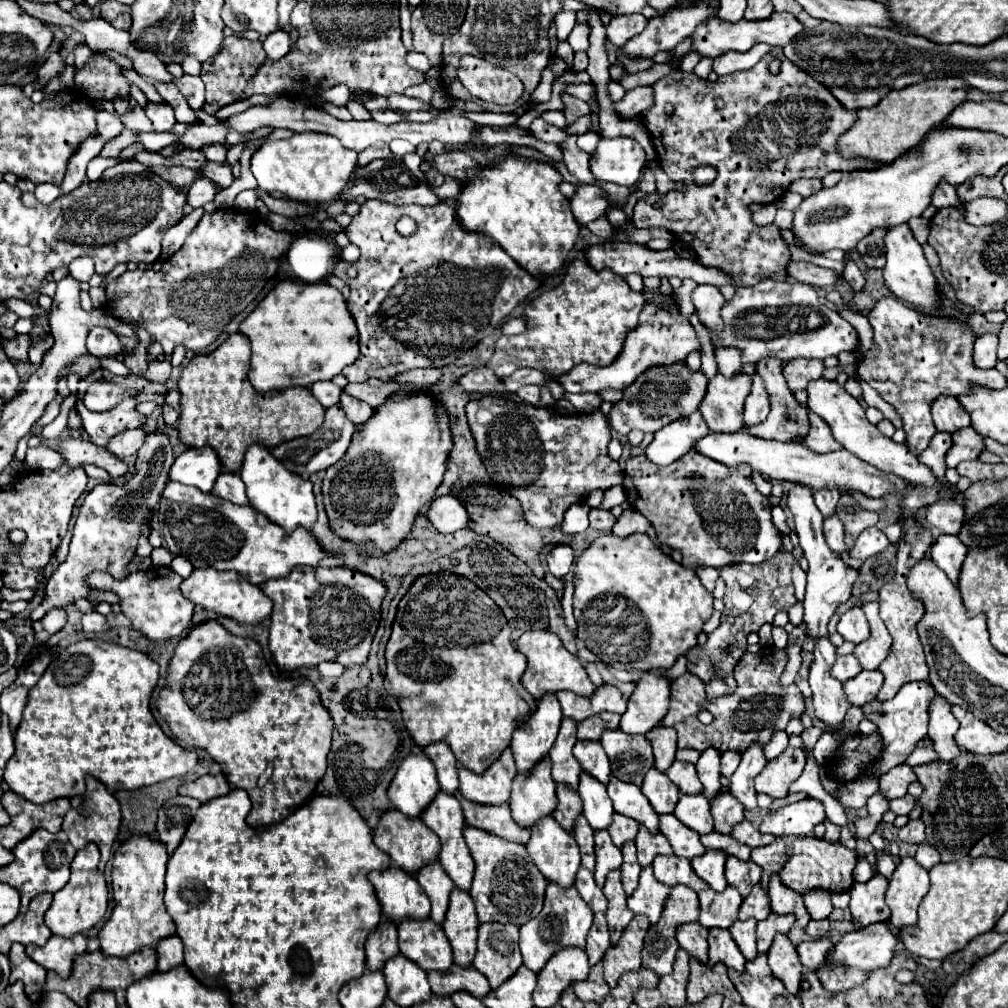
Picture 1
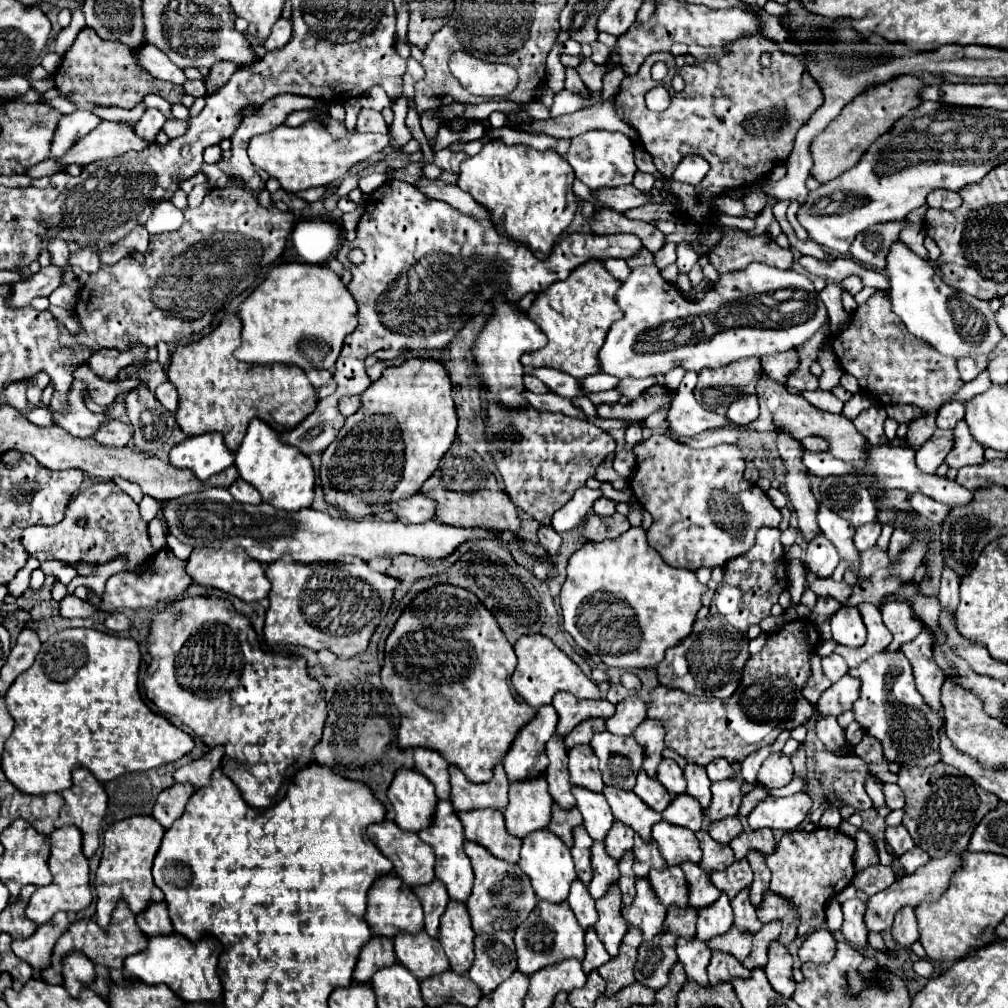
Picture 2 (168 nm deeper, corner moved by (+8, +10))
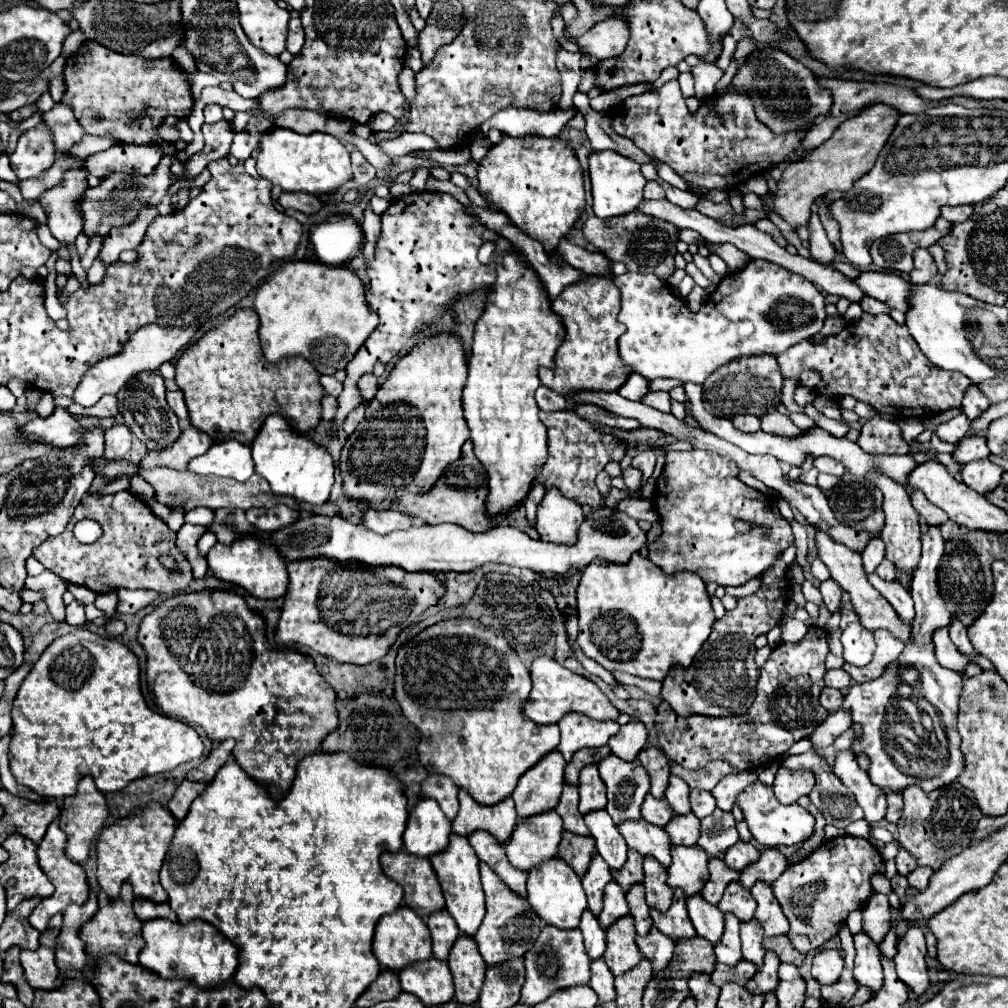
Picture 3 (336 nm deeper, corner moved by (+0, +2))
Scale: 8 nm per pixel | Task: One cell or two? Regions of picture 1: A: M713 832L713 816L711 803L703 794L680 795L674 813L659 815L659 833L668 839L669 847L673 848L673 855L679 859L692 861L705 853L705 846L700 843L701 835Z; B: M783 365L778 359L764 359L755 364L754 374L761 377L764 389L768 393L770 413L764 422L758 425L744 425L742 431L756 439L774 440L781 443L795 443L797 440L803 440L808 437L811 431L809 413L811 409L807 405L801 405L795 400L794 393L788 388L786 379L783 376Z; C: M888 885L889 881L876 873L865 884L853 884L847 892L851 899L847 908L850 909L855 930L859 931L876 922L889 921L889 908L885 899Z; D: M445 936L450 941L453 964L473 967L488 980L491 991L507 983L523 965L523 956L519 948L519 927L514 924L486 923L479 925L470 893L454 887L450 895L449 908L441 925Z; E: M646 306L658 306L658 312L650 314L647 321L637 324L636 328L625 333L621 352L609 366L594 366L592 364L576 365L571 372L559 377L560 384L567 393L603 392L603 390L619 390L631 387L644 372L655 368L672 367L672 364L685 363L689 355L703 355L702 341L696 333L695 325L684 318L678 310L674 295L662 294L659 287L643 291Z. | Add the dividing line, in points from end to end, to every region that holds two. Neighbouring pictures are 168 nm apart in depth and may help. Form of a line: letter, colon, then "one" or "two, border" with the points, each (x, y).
A: two, border (674, 813), (673, 815), (681, 823), (700, 835)
B: one
C: one
D: two, border (479, 925), (476, 945), (472, 965)
E: one

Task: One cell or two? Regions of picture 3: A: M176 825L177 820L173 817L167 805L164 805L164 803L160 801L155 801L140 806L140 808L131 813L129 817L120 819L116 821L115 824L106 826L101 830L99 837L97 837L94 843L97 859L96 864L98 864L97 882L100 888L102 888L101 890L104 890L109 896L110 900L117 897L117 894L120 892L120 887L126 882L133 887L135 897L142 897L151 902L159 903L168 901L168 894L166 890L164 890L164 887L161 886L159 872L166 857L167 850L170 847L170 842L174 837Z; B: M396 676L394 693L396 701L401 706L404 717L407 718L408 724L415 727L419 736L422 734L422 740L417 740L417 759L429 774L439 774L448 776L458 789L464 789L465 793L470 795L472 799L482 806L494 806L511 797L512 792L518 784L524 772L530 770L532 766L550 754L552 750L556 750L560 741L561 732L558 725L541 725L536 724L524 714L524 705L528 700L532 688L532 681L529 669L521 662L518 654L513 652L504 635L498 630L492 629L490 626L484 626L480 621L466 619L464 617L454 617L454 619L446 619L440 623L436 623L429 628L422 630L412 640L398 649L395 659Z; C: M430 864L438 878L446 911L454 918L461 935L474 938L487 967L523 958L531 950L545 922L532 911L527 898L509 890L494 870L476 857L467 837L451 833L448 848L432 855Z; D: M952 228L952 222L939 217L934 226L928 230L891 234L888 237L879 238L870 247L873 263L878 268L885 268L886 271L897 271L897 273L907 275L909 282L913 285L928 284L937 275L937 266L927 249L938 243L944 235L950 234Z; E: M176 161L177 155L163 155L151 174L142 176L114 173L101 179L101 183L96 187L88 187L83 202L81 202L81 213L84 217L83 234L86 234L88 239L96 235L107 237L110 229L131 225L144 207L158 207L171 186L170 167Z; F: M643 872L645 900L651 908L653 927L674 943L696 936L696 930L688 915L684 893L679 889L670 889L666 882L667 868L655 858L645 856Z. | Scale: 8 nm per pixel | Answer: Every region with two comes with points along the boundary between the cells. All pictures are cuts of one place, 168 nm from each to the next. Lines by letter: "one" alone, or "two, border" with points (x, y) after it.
A: one
B: one
C: two, border (480, 860), (478, 872), (484, 895), (485, 913), (473, 936)
D: two, border (927, 248), (920, 247), (914, 251), (912, 254), (912, 268), (906, 274)
E: one
F: two, border (673, 889), (671, 903), (665, 911), (659, 912), (653, 908), (651, 909)

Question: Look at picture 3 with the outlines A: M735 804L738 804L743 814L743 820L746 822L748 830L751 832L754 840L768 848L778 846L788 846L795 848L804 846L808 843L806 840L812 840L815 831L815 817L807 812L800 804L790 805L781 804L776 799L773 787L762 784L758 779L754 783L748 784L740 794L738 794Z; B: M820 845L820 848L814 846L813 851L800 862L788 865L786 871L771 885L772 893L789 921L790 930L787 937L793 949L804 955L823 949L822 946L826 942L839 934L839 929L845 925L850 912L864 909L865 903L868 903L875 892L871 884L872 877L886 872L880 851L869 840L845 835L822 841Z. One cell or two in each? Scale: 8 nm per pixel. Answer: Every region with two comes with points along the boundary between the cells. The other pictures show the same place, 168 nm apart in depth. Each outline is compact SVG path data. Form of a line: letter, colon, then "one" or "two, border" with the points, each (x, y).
A: one
B: one

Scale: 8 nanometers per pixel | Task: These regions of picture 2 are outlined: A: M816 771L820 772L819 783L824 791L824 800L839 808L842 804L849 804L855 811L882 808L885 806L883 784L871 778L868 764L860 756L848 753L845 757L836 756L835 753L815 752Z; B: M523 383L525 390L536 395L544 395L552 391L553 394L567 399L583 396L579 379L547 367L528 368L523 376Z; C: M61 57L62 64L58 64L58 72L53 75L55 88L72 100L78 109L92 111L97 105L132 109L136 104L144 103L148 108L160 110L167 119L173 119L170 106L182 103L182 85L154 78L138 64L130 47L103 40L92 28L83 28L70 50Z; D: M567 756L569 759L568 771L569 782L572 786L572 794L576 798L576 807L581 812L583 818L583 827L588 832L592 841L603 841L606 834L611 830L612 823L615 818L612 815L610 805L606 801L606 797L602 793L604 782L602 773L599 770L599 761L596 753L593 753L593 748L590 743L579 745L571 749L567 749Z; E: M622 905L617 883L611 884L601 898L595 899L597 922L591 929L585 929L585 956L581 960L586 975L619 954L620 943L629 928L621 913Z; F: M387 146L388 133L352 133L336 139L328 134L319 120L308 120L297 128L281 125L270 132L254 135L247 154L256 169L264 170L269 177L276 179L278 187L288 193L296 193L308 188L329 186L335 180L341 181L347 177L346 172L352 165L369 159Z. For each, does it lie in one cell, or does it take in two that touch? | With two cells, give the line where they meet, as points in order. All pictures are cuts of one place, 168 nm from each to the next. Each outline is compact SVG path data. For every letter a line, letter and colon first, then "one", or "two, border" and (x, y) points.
A: two, border (869, 775), (864, 780), (864, 789), (873, 806)
B: two, border (527, 370), (537, 377), (549, 390)
C: two, border (142, 102), (141, 100), (148, 93), (152, 92), (161, 95), (171, 104)
D: two, border (573, 785), (579, 785), (600, 793)
E: two, border (593, 926), (604, 949), (611, 956)
F: one

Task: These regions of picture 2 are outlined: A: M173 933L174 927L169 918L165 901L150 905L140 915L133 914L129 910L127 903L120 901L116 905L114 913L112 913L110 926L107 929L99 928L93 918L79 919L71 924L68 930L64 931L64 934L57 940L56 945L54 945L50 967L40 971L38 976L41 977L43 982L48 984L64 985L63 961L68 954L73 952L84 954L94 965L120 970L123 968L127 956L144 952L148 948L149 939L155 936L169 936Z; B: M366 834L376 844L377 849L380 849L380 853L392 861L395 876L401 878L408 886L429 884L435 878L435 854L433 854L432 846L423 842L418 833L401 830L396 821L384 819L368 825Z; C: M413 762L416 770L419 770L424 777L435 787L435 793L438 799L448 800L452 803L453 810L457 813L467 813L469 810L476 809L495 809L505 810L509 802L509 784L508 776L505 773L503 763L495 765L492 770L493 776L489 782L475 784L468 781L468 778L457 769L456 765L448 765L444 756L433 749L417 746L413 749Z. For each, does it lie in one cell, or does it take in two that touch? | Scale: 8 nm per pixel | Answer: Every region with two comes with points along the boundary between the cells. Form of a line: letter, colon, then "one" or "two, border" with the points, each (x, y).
A: two, border (135, 915), (136, 925), (149, 938)
B: one
C: two, border (449, 765), (449, 782), (450, 798)

